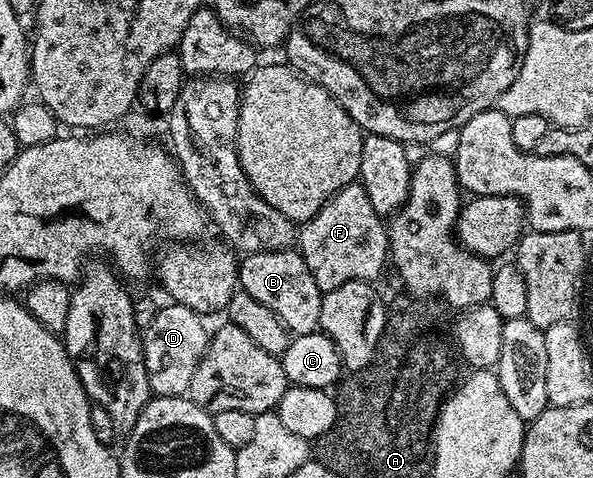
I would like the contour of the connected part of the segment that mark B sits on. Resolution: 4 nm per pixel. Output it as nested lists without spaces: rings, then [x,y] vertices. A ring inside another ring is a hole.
[[[299,250],[253,251],[245,254],[238,263],[238,287],[250,293],[254,301],[266,305],[266,309],[273,310],[278,321],[282,321],[293,336],[305,335],[320,326],[322,293],[310,269],[306,269],[306,261]]]

